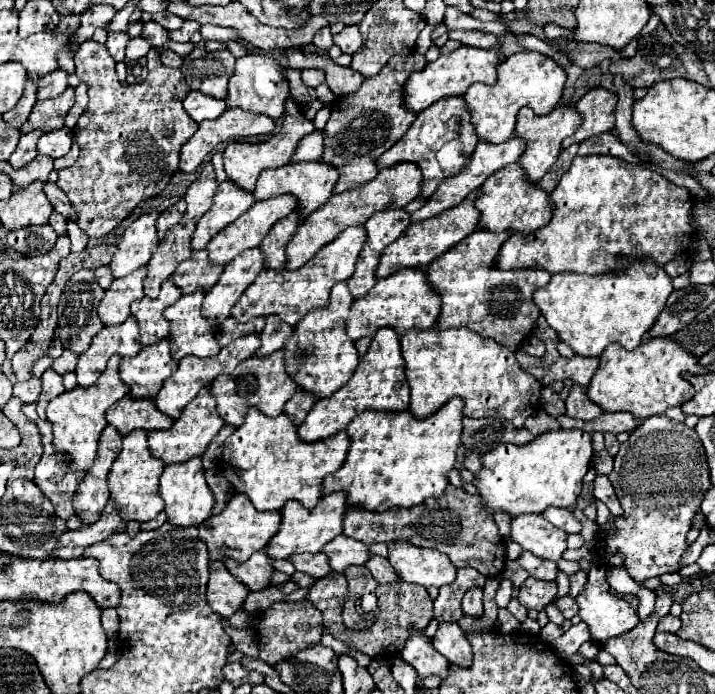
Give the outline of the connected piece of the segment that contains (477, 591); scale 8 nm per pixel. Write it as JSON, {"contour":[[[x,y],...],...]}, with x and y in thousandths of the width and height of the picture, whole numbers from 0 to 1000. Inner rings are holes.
{"contour":[[[657,847],[649,856],[646,882],[652,888],[674,888],[674,847]]]}

